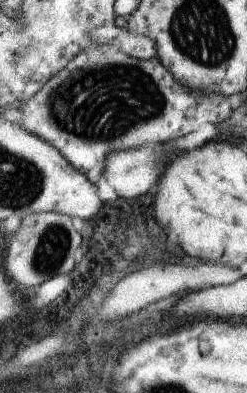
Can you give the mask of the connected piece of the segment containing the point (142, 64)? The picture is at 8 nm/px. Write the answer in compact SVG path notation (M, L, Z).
M113 44L98 46L75 56L68 67L54 76L26 103L17 108L21 112L21 128L35 133L59 152L94 183L104 178L108 156L113 151L136 150L149 144L169 142L205 124L221 124L231 118L231 98L226 94L207 100L205 95L188 91L182 82L160 61L158 56L139 59L119 51Z

